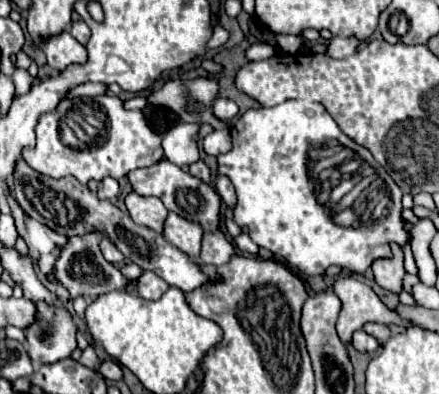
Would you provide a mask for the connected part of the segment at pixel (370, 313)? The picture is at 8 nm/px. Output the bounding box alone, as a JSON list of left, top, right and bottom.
[331,279,415,345]

